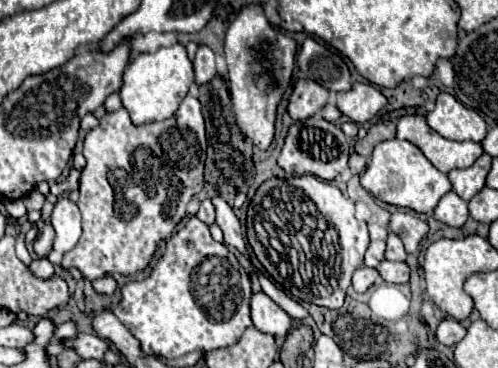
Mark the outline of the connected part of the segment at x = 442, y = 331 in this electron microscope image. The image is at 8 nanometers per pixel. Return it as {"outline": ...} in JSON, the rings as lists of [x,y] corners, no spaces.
{"outline":[[[444,318],[436,330],[436,338],[446,346],[456,346],[464,336],[466,336],[466,328],[454,318]]]}

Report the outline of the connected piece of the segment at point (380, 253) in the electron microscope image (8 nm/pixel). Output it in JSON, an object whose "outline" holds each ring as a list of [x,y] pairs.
{"outline":[[[370,242],[364,264],[370,268],[376,268],[384,260],[384,250],[386,250],[386,242]]]}

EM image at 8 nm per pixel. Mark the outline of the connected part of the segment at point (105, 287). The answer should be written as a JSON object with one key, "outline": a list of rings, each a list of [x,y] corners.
{"outline":[[[104,274],[102,278],[94,280],[92,286],[94,286],[94,290],[96,290],[98,294],[106,294],[106,296],[110,296],[110,294],[116,292],[116,286],[118,286],[118,284],[116,284],[116,278],[114,278],[112,274]]]}

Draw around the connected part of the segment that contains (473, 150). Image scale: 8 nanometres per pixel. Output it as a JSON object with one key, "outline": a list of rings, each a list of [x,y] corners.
{"outline":[[[420,114],[405,115],[398,120],[398,138],[412,142],[422,154],[440,170],[450,172],[454,168],[472,166],[482,154],[482,146],[476,142],[454,142],[434,132]]]}

